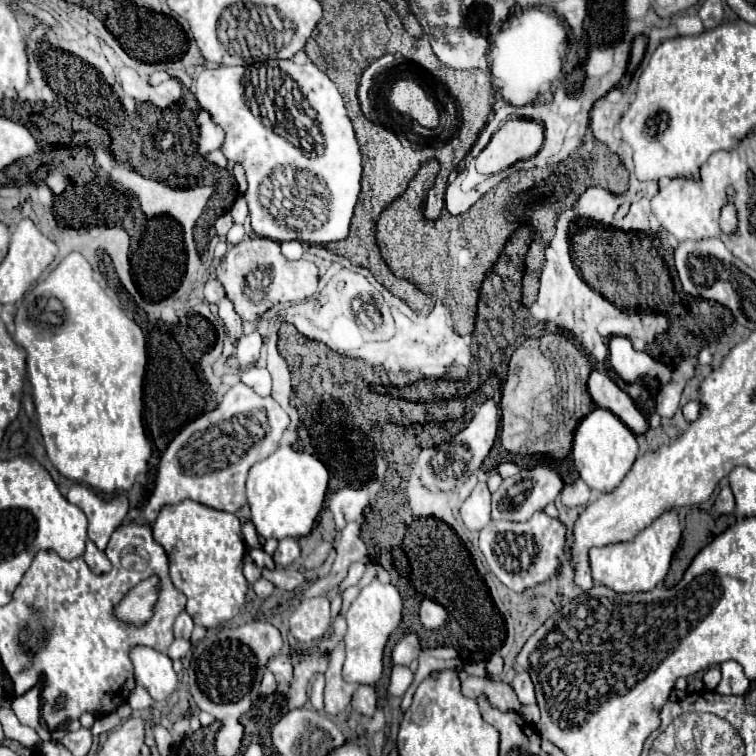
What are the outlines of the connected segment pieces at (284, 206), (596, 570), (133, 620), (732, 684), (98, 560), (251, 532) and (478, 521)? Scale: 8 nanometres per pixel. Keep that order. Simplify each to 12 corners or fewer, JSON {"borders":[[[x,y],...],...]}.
{"borders":[[[279,61],[317,111],[321,161],[251,113],[245,67],[195,97],[241,163],[259,237],[341,241],[361,189],[343,97],[315,63]],[[675,509],[635,539],[589,549],[595,583],[617,593],[663,583],[681,539]],[[159,577],[137,583],[115,605],[115,617],[139,629],[151,621]],[[737,661],[721,663],[723,679],[715,691],[745,695],[749,679]],[[87,541],[83,561],[97,575],[111,569],[107,555]],[[251,521],[242,525],[247,546],[262,548],[257,531]],[[487,483],[477,487],[461,505],[461,519],[479,531],[491,521]]]}

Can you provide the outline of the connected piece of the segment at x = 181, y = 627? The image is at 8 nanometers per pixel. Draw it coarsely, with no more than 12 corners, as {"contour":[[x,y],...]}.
{"contour":[[187,611],[175,619],[175,637],[189,639],[193,619]]}

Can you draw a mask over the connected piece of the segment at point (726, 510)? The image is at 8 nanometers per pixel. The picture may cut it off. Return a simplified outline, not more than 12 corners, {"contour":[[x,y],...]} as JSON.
{"contour":[[721,487],[715,509],[723,515],[735,511],[731,487]]}

